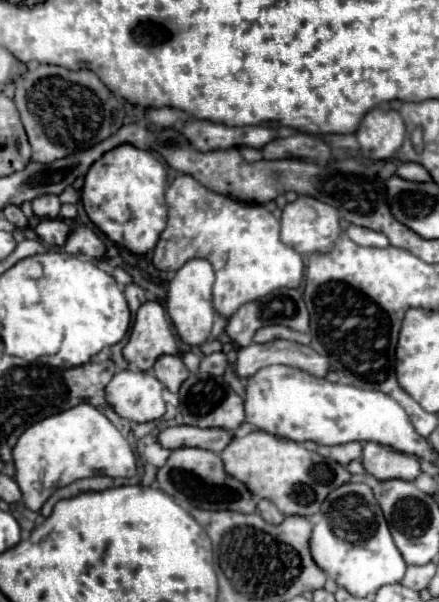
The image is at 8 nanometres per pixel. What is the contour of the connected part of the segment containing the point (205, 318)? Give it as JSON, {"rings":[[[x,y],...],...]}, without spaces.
{"rings":[[[193,258],[187,260],[173,276],[173,280],[167,286],[167,314],[175,324],[177,334],[181,336],[181,340],[189,346],[199,346],[203,344],[209,334],[211,334],[211,326],[213,326],[213,296],[211,296],[211,288],[213,288],[215,276],[213,276],[213,268],[207,260],[203,258]]]}

